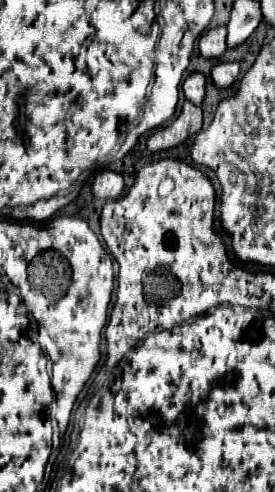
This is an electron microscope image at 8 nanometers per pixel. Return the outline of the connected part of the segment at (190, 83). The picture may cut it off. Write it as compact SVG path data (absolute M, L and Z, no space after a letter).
M193 72L185 82L183 82L183 94L187 100L191 100L193 104L199 104L203 102L203 96L205 96L205 76L201 72Z

